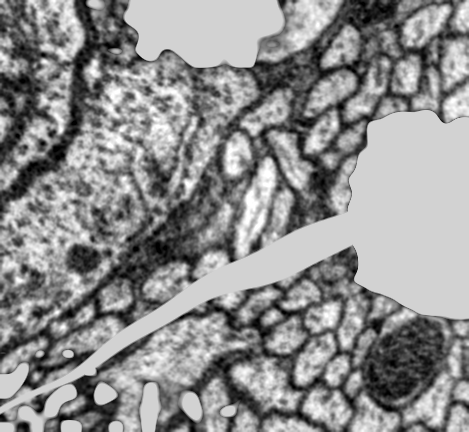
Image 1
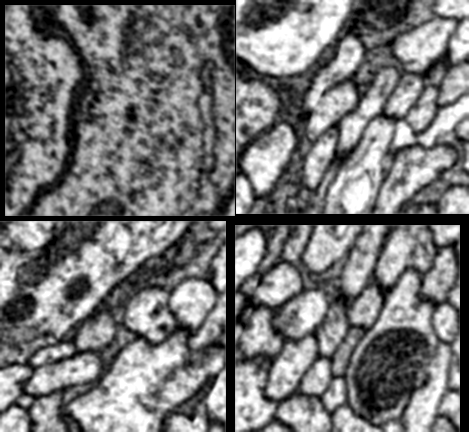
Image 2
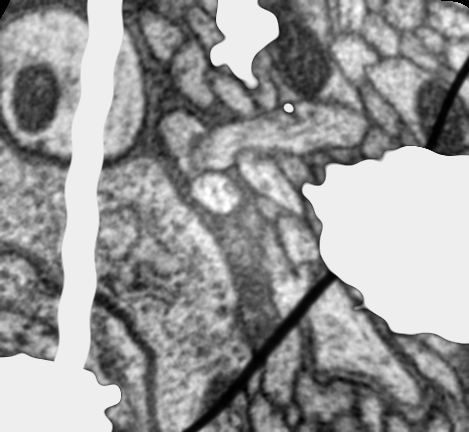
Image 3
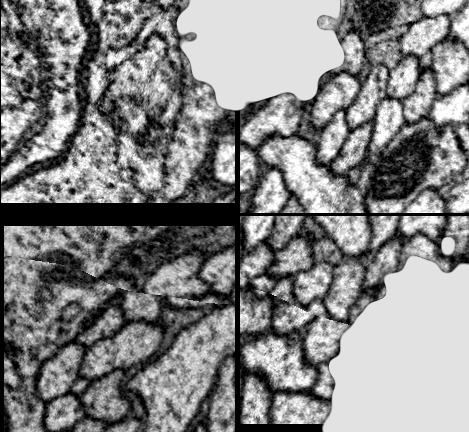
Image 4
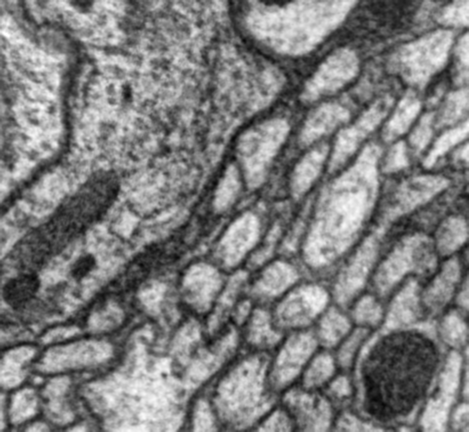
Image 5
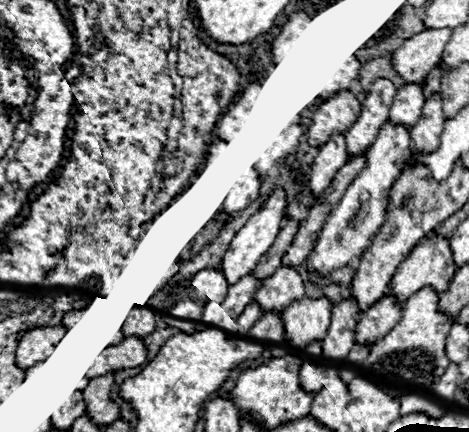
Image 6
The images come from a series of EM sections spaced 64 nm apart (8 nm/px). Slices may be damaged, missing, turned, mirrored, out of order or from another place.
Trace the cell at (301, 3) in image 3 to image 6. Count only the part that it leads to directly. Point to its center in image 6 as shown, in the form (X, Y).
(418, 203)

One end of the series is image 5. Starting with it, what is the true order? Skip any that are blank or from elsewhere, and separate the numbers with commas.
5, 2, 6, 1, 4, 3

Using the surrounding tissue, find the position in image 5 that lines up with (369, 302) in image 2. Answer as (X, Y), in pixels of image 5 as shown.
(375, 299)

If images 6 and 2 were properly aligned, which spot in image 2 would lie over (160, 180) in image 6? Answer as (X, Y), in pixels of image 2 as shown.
(188, 210)

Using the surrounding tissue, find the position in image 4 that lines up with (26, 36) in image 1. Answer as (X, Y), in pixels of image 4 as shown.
(28, 51)

